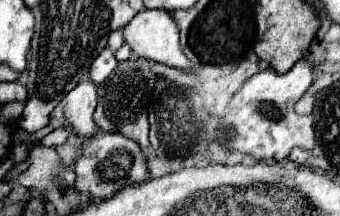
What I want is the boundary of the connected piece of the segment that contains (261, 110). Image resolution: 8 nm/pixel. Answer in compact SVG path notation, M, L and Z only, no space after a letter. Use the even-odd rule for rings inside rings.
M300 59L288 73L280 75L272 69L256 73L250 77L238 95L238 111L230 111L230 123L238 127L238 151L248 153L256 159L282 161L290 155L294 147L312 149L314 147L314 121L312 117L302 117L294 111L294 103L312 85L312 67L306 59Z

